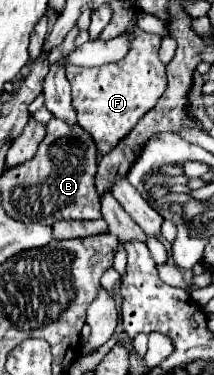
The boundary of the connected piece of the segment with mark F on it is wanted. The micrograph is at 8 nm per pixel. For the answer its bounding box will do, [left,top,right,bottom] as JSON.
[66,24,166,154]

